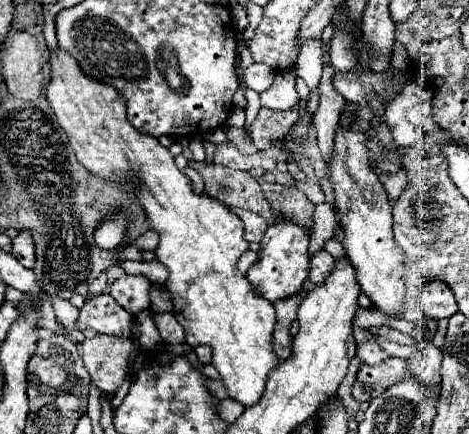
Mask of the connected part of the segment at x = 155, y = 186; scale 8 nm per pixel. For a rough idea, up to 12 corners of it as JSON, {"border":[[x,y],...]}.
{"border":[[64,49],[44,91],[78,161],[138,185],[186,343],[260,401],[274,307],[244,223],[192,191],[126,99]]}

